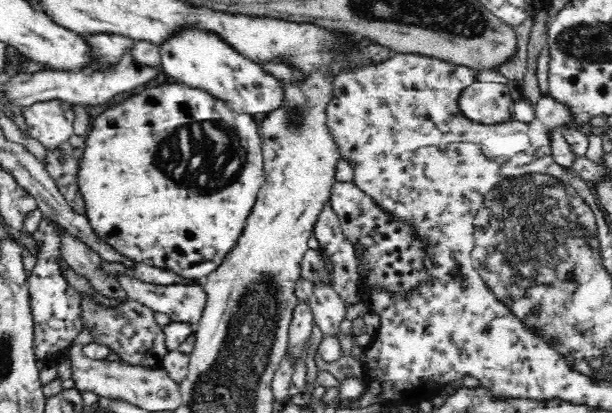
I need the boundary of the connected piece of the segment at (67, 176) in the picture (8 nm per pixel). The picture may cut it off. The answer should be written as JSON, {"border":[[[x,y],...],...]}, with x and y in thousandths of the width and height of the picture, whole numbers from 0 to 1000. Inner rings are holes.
{"border":[[[119,329],[90,366],[78,363],[75,412],[93,441],[100,470],[116,504],[132,521],[142,521],[142,489],[129,453],[129,414],[137,378],[141,339],[136,329]]]}

